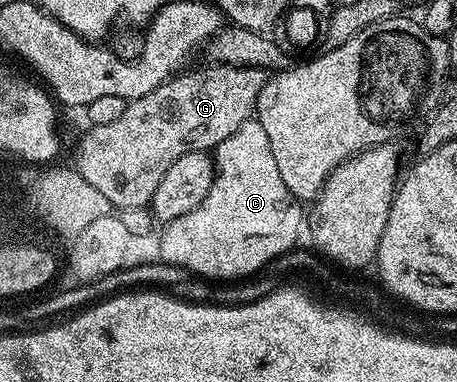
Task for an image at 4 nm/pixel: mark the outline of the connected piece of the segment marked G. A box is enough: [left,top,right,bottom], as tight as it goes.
[79,63,268,209]

